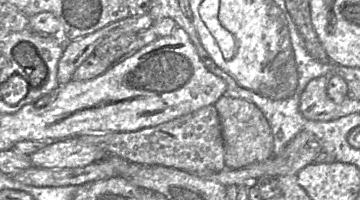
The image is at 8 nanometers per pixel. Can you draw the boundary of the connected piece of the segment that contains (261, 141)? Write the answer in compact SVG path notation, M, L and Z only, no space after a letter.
M222 96L214 104L218 112L224 143L224 162L230 169L240 169L273 155L274 135L262 111L243 99Z

